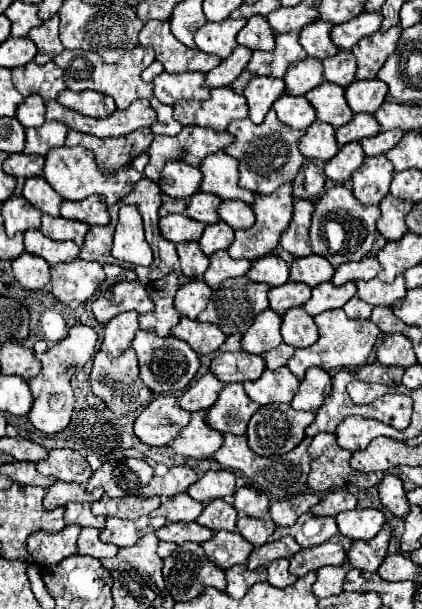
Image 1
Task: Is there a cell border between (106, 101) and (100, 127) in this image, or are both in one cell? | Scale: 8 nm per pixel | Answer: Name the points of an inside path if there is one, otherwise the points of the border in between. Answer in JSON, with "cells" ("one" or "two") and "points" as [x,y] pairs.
{"cells":"two","points":[[56,100],[62,106],[92,118],[107,118],[117,109]]}

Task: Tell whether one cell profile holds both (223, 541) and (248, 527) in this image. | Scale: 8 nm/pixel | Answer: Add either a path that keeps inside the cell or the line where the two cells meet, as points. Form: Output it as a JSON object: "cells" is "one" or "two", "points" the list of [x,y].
{"cells":"two","points":[[237,531],[246,540],[248,540],[250,544],[253,544],[255,546],[255,549]]}

